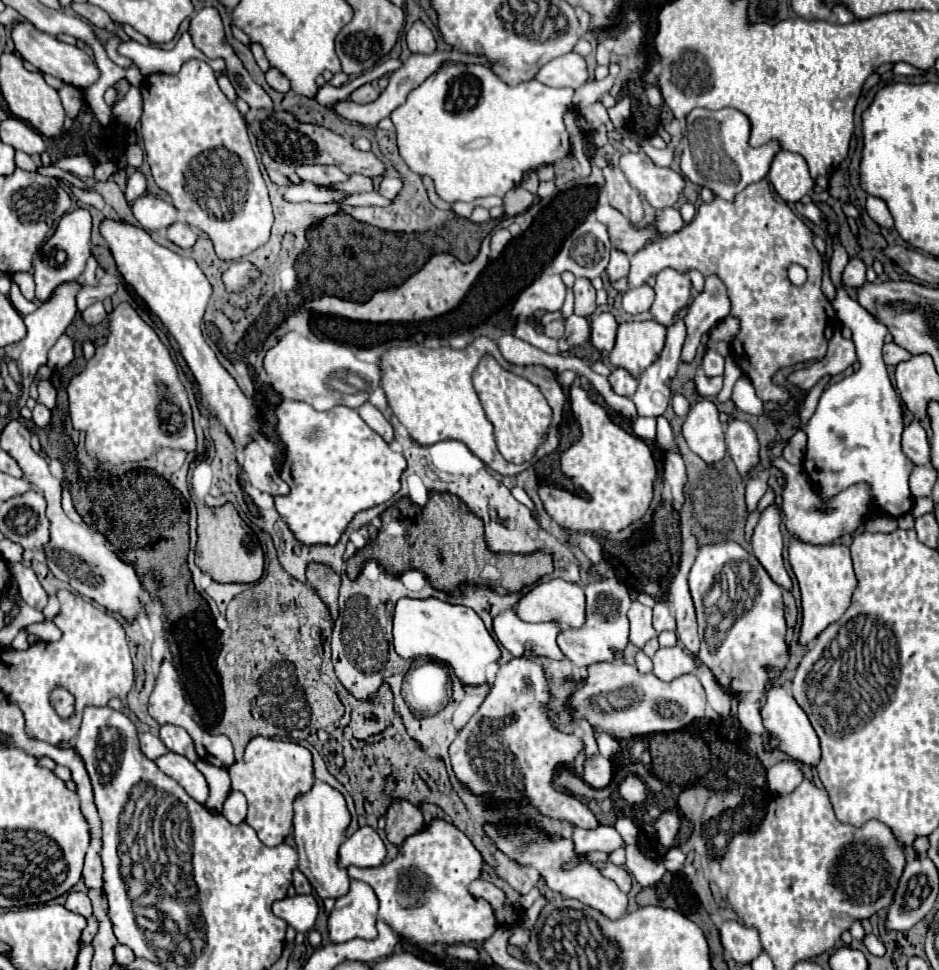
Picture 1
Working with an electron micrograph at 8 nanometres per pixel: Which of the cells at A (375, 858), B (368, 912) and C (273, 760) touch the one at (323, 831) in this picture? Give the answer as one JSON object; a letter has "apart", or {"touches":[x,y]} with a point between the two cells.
{"A":{"touches":[338,856]},"B":{"touches":[346,891]},"C":{"touches":[293,804]}}

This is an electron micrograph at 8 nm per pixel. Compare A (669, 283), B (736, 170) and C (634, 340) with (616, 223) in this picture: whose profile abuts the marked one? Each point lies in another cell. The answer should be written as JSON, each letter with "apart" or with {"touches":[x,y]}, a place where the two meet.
{"A":"apart","B":"apart","C":"apart"}

